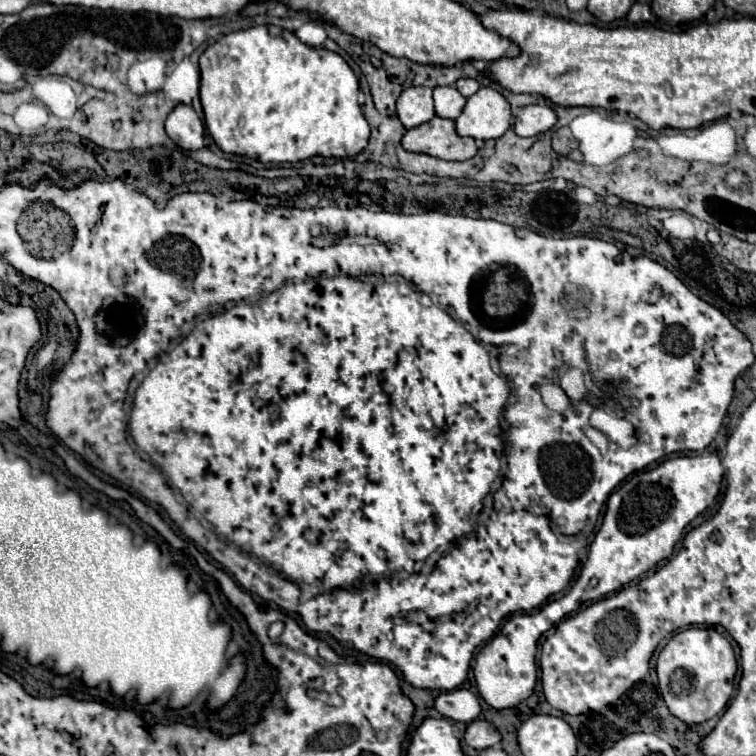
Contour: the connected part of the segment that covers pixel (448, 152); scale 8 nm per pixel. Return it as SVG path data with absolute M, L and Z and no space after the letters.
M434 117L428 123L422 123L406 131L402 147L414 153L426 153L446 161L466 161L472 159L478 151L472 137L460 137L452 119Z

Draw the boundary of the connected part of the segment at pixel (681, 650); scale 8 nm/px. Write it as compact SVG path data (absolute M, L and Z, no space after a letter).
M690 627L676 633L660 651L656 663L662 697L670 713L684 723L702 723L718 715L734 693L736 671L738 663L730 641L712 627Z

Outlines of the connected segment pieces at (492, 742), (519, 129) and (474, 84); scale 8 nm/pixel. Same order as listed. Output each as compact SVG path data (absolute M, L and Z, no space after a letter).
M476 719L476 721L472 721L472 723L468 725L464 741L466 741L470 747L482 751L482 749L488 749L488 747L496 747L496 745L500 745L502 735L498 733L498 729L496 729L492 723Z
M530 105L514 117L514 131L520 137L534 137L552 129L556 121L558 117L550 105Z
M458 79L458 83L454 83L454 85L456 85L456 89L458 89L464 97L470 97L470 95L474 95L474 93L480 89L478 81L474 81L474 79Z

